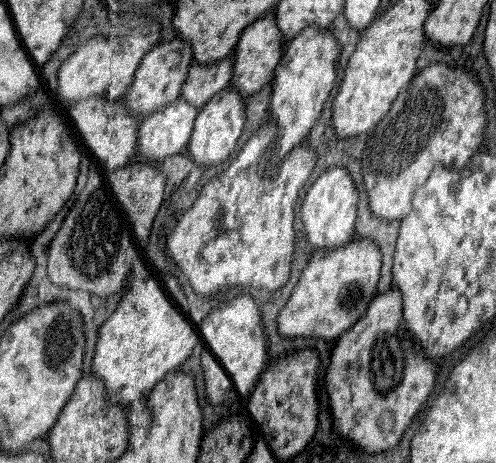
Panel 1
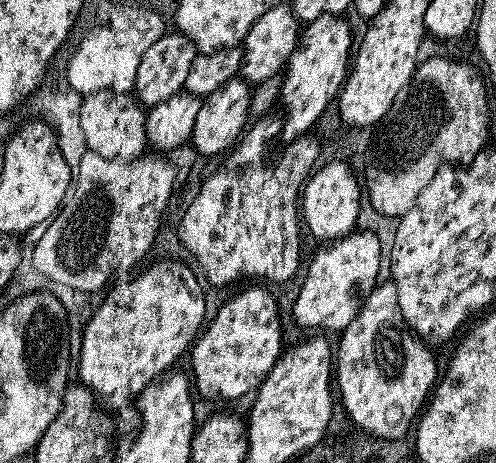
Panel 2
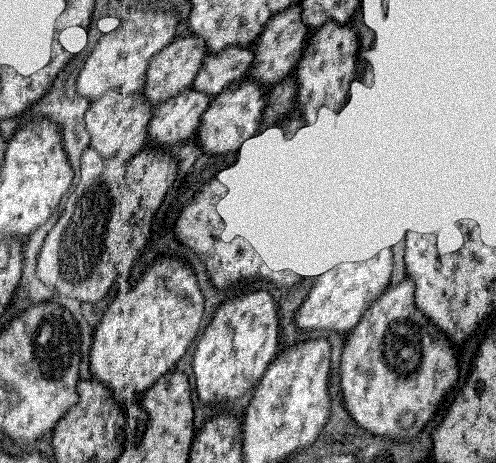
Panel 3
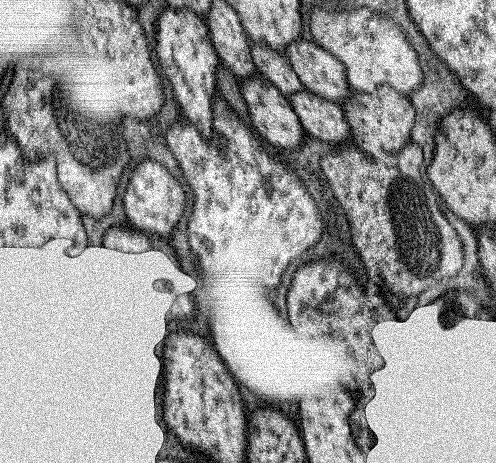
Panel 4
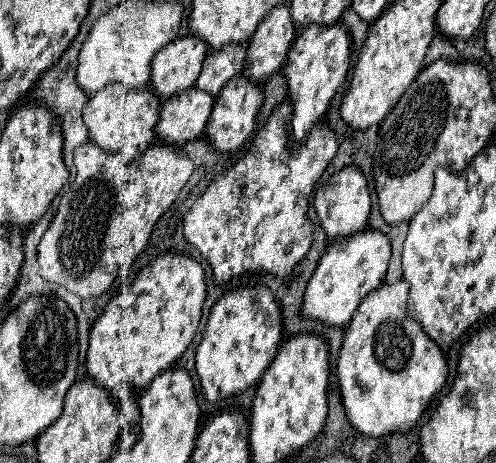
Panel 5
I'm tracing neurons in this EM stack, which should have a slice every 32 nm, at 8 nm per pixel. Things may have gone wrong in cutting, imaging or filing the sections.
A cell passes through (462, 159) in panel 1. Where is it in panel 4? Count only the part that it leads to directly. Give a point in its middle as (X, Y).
(50, 105)

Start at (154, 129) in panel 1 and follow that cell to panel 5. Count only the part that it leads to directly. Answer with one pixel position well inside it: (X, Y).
(184, 117)

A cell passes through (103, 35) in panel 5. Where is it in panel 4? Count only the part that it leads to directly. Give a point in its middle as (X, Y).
(374, 55)

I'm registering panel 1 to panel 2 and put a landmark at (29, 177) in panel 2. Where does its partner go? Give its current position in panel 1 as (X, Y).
(36, 164)

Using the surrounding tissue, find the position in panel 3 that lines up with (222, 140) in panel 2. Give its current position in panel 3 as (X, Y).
(231, 142)

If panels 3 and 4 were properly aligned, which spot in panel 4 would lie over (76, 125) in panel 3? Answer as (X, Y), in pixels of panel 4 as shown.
(425, 120)

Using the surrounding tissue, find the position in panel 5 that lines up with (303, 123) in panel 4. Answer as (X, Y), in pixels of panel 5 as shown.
(203, 124)

